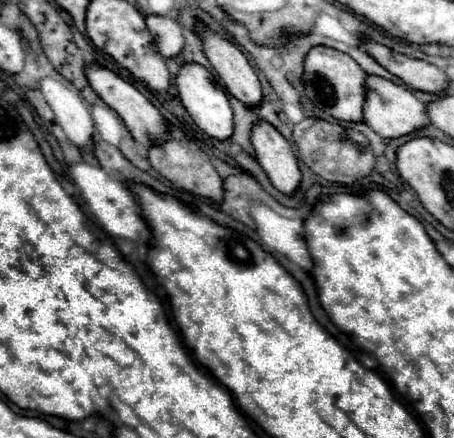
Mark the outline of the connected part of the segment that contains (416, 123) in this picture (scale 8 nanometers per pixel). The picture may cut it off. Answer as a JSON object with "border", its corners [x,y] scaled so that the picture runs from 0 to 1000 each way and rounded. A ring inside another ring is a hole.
{"border":[[[811,176],[811,226],[802,240],[802,281],[824,295],[846,317],[872,317],[885,308],[903,308],[921,295],[934,295],[947,272],[938,258],[938,240],[912,221],[907,208],[868,194],[863,185],[850,185],[841,176]]]}

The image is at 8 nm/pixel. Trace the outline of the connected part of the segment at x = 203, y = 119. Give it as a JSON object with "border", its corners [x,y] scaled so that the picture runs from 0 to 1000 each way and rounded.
{"border":[[[432,144],[405,148],[388,176],[388,199],[392,199],[392,217],[401,240],[410,244],[410,253],[419,258],[419,267],[427,272],[427,281],[458,304],[463,313],[480,317],[480,322],[502,322],[515,304],[515,258],[502,231],[502,217],[493,208],[493,199],[445,153]]]}

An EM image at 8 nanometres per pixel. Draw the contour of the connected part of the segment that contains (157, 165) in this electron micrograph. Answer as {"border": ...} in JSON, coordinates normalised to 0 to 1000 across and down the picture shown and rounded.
{"border":[[[374,285],[374,299],[379,299],[379,317],[361,331],[344,331],[344,336],[330,336],[326,340],[326,368],[330,377],[352,395],[361,400],[370,413],[383,418],[383,427],[392,432],[405,432],[405,436],[419,436],[427,445],[441,445],[449,454],[463,454],[471,463],[489,463],[493,459],[493,413],[489,404],[476,395],[467,368],[454,358],[454,349],[427,326],[419,322],[396,295],[379,290]]]}

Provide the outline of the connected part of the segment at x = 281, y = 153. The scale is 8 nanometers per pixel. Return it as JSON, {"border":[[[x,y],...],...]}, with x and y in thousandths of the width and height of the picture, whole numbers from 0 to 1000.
{"border":[[[568,281],[555,295],[555,331],[599,422],[626,445],[648,445],[661,427],[665,395],[639,326],[595,281]]]}

